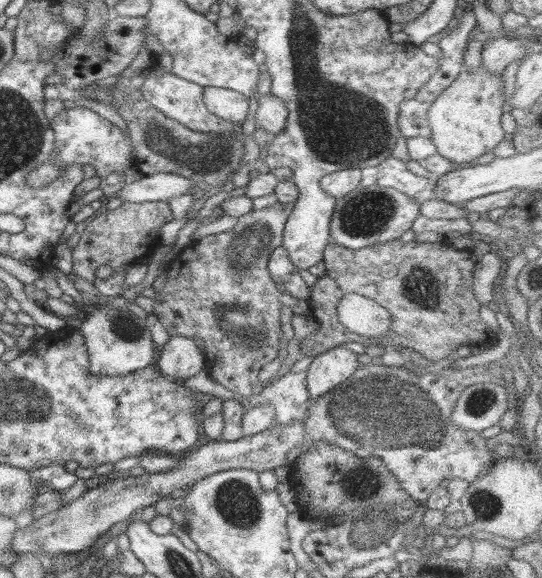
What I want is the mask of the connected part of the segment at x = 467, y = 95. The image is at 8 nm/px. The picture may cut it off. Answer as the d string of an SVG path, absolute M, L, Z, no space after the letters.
M482 65L463 67L450 87L435 98L427 110L429 139L436 154L456 167L475 164L478 156L490 152L504 138L499 121L505 103L502 86L501 77L489 74Z

